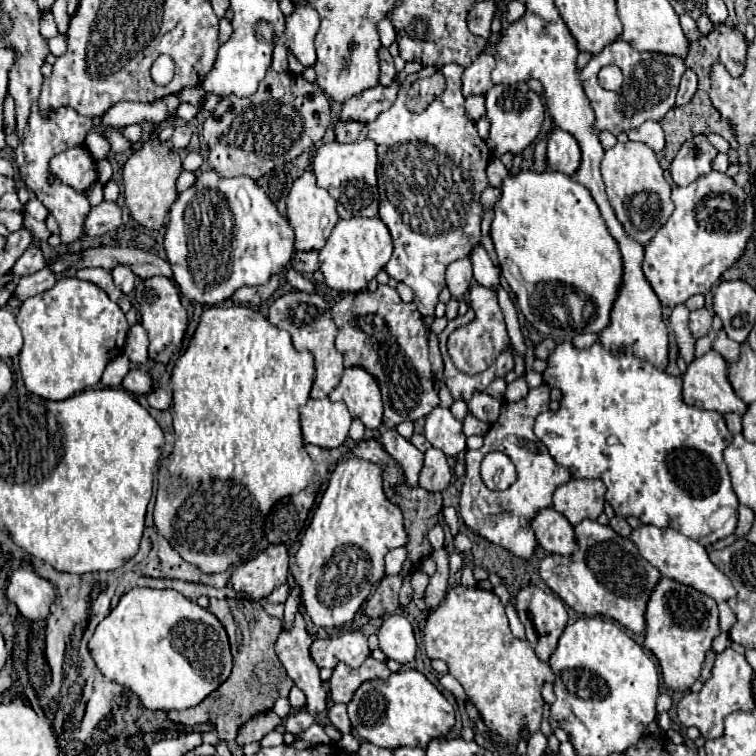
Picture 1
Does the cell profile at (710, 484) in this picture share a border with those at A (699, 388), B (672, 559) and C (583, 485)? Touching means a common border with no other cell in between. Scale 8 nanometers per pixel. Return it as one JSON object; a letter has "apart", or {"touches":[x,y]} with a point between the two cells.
{"A":{"touches":[694,406]},"B":{"touches":[679,532]},"C":{"touches":[598,479]}}

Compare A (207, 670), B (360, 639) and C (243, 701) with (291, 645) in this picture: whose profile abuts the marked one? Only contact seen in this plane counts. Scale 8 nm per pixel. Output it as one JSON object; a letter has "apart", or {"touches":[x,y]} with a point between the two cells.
{"A":"apart","B":{"touches":[311,655]},"C":{"touches":[280,660]}}

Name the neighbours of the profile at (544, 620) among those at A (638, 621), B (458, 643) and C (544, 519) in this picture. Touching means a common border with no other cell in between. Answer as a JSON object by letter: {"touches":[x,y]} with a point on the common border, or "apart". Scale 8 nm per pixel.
{"A":{"touches":[559,598]},"B":{"touches":[535,651]},"C":"apart"}

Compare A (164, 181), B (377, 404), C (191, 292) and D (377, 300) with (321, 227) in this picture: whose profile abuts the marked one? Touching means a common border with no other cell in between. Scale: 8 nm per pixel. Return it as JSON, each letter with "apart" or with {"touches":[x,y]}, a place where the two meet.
{"A":"apart","B":"apart","C":{"touches":[293,232]},"D":"apart"}

